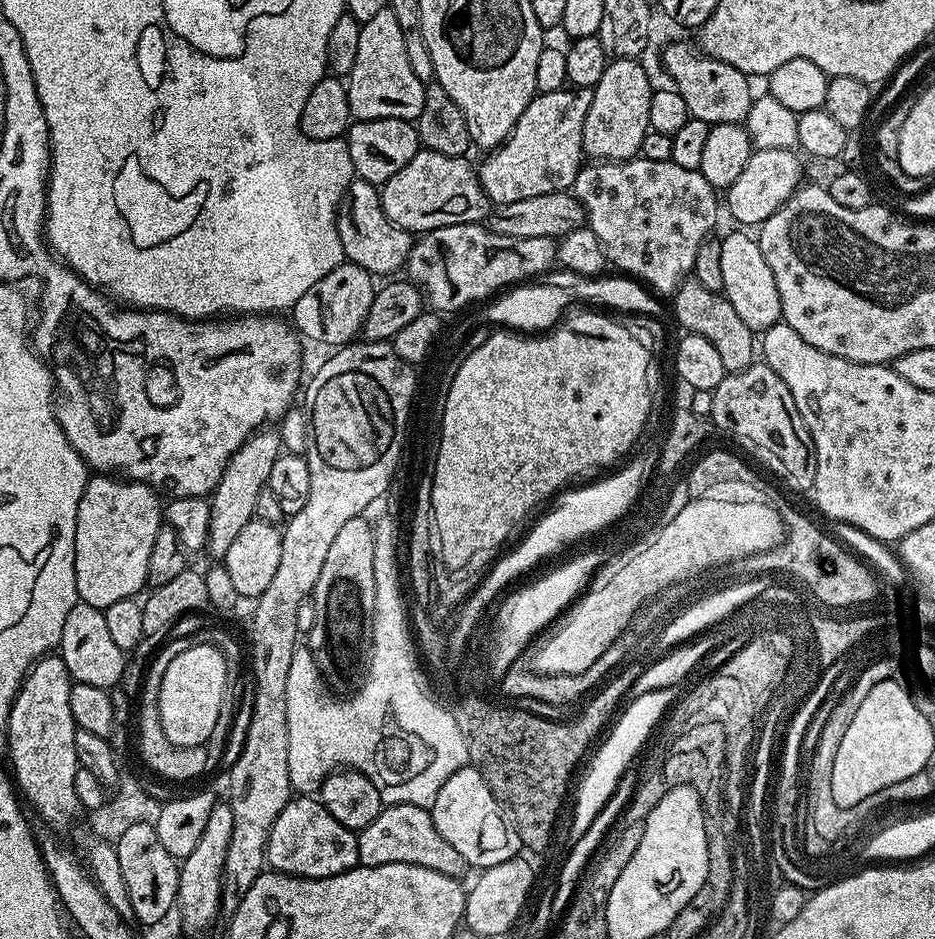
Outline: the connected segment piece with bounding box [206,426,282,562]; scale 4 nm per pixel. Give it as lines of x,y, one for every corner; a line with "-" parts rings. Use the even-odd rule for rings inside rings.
265,426
242,445
230,458
222,478
216,483
216,491
210,496
210,534
208,535
207,555
212,555
213,561
223,561
226,550
234,543
234,538
256,515
258,494
270,478
270,470
274,470
274,462
281,455
282,445
279,431
275,427

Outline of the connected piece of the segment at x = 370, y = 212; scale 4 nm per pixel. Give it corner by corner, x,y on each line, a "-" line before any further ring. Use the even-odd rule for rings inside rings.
359,178
353,179
336,214
336,229
342,242
345,261
362,266
372,273
373,277
391,277
399,273
396,272
399,268
401,271
407,265
408,255
414,243
413,233
399,228
394,222
390,222
390,218
386,218
384,208
380,205
377,185

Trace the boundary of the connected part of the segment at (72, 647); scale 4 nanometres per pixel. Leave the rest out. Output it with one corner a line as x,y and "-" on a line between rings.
78,602
74,610
70,610
66,626
62,626
58,654
66,662
66,670
72,675
75,683
112,690
124,676
126,654
115,644
110,629
106,627
103,611
89,604

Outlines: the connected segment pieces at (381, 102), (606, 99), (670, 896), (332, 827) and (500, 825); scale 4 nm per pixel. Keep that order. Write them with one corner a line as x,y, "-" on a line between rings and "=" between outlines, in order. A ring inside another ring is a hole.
383,8
374,18
363,21
358,34
358,55
354,70
346,78
348,105
356,120
374,118
402,118
417,121
422,114
425,81
410,70
410,58
406,58
406,42
398,18
392,8
=
609,59
602,78
592,89
590,110
584,119
584,155
593,161
631,160
640,156
642,138
649,132
650,98
654,83
639,59
=
688,782
669,787
644,820
642,842
618,874
612,892
636,892
636,912
668,912
668,921
700,896
707,880
707,832
702,796
=
300,794
289,800
270,830
266,864
269,869
291,876
337,876
360,864
356,838
357,833
342,826
342,822
338,822
338,818
334,818
334,814
330,814
330,810
326,810
319,799
=
474,766
459,768
442,782
442,790
438,790
430,811
438,834
442,834
442,838
462,854
465,865
472,867
473,864
476,870
498,866
498,862
513,859
519,853
516,851
521,851
518,835
506,824
486,778
482,778

